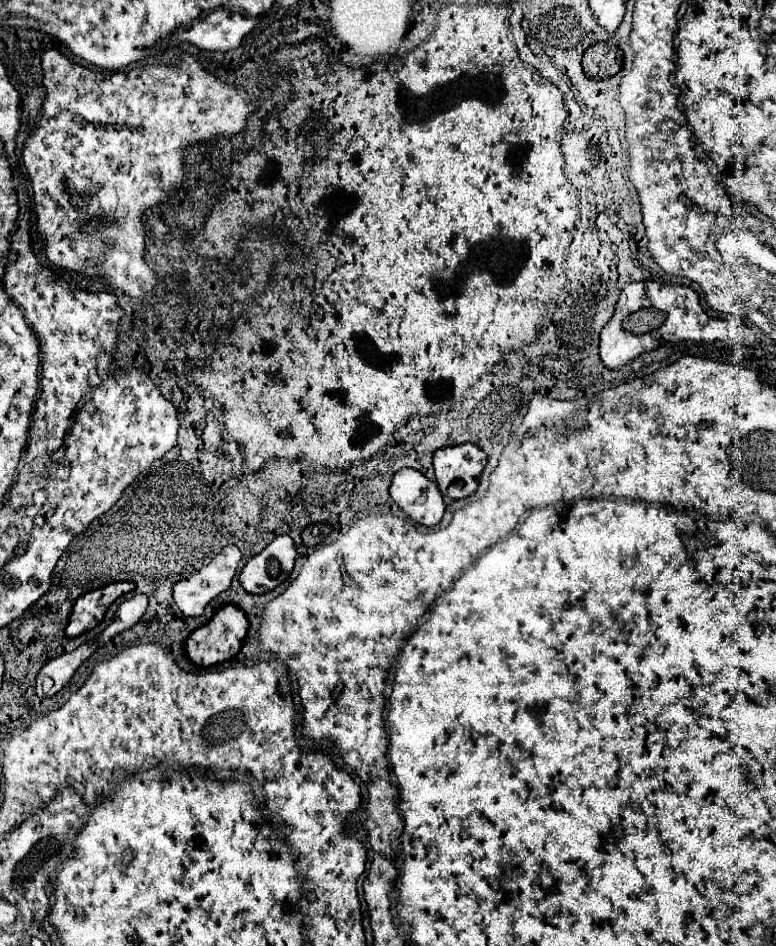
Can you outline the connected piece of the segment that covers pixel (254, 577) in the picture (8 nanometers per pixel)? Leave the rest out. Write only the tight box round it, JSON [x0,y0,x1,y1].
[239,535,297,595]

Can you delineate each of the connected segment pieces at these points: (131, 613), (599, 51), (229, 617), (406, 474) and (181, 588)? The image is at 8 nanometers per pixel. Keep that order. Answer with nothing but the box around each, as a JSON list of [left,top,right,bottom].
[[119,595,147,631],[583,43,623,81],[185,605,249,667],[389,469,445,527],[173,545,241,615]]

